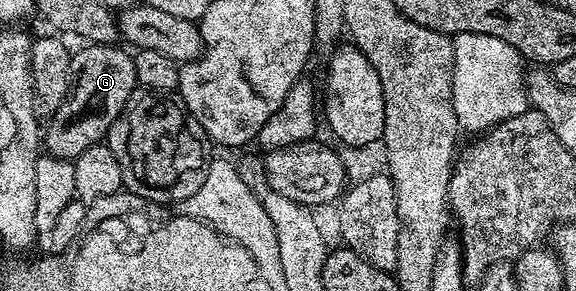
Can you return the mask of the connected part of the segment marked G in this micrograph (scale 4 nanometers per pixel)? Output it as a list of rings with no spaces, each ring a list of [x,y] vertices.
[[[95,43],[82,48],[81,52],[73,55],[69,96],[48,120],[49,128],[43,131],[44,150],[57,159],[72,161],[91,145],[102,142],[139,87],[133,55],[128,50],[120,51],[120,46],[108,43]]]

